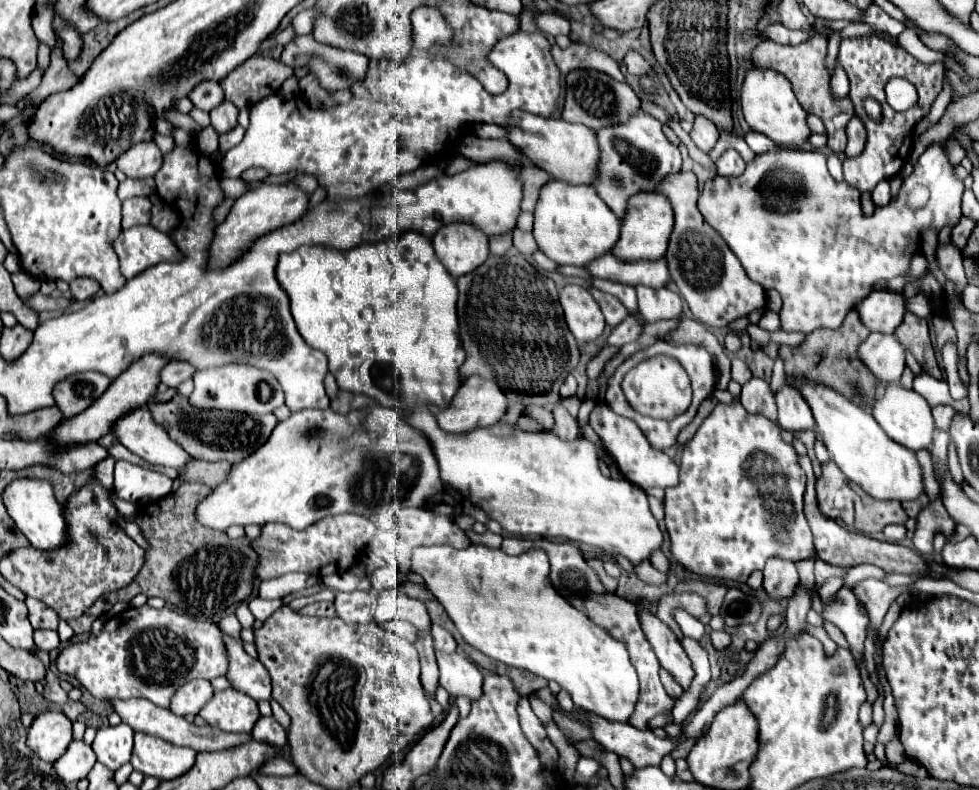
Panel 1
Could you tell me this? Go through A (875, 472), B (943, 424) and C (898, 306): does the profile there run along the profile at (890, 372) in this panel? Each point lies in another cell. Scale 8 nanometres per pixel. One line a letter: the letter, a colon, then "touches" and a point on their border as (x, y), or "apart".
A: apart
B: apart
C: touches (882, 332)

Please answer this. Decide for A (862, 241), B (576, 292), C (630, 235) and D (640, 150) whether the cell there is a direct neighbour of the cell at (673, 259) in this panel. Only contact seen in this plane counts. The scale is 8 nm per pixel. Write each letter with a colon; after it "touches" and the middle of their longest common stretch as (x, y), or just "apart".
A: touches (727, 244)
B: apart
C: touches (673, 218)
D: touches (665, 176)

